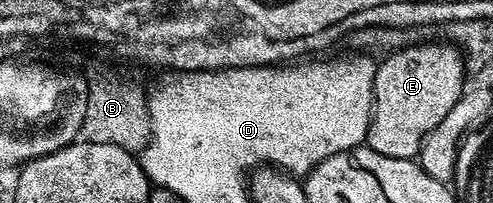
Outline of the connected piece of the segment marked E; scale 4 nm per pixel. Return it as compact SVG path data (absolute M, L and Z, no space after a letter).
M441 40L405 47L381 60L373 78L373 117L367 145L383 156L416 159L425 137L465 93L465 78L467 71L461 50Z

